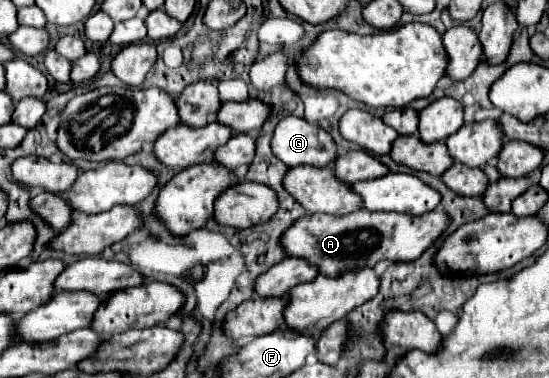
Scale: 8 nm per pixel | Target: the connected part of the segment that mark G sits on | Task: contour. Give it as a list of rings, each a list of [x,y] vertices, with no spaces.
[[[285,116],[271,140],[273,154],[287,166],[331,166],[339,146],[329,132],[297,116]]]

